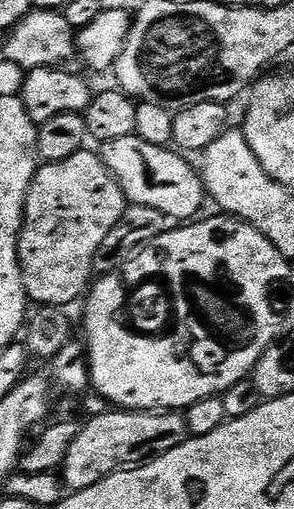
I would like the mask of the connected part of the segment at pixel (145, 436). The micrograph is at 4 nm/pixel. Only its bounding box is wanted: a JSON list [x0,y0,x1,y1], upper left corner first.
[62,411,189,491]

